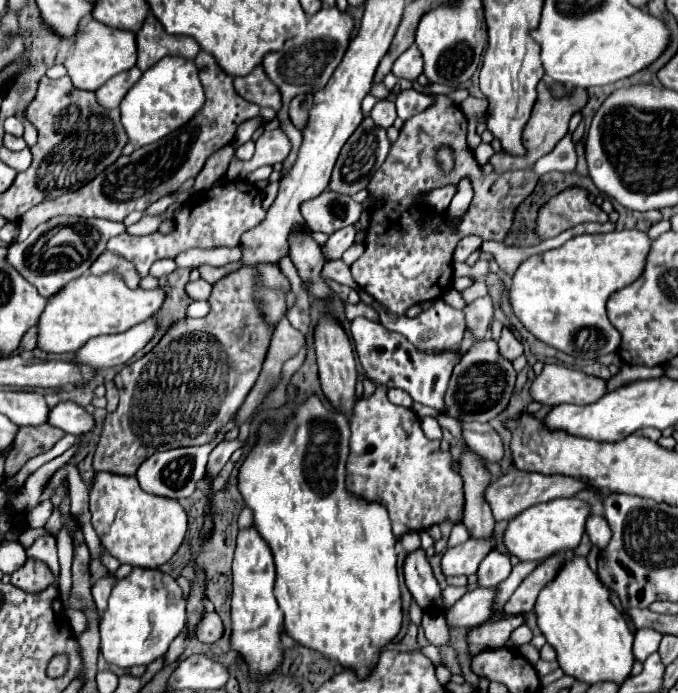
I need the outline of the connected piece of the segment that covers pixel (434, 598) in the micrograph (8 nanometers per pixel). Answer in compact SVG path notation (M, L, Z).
M418 548L410 552L404 560L404 578L410 594L420 604L422 610L436 608L436 604L442 608L442 596L438 582L432 574L432 568L428 564L428 556L424 548Z

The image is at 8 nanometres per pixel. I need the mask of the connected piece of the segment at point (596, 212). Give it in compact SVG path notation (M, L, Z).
M572 186L540 206L534 234L540 240L548 240L582 222L602 224L608 222L608 214L588 200L588 192L584 188Z

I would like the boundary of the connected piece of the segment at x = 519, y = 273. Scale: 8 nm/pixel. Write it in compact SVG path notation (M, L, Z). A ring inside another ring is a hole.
M622 230L608 234L580 234L570 238L566 244L554 250L546 250L542 254L534 254L526 258L512 276L510 284L510 306L514 316L524 324L524 328L534 334L540 342L578 356L578 358L600 358L604 354L616 352L620 346L620 334L610 324L606 316L606 300L618 288L624 288L634 278L640 276L646 254L648 254L648 236L638 230Z

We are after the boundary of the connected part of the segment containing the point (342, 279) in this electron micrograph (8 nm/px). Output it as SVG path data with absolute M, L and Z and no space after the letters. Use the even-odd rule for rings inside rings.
M330 260L330 262L326 262L324 268L322 268L322 278L324 278L324 280L332 278L332 280L336 280L336 282L340 282L340 284L346 284L346 286L350 286L350 288L356 288L354 278L352 278L352 274L350 274L350 268L348 268L342 260Z

